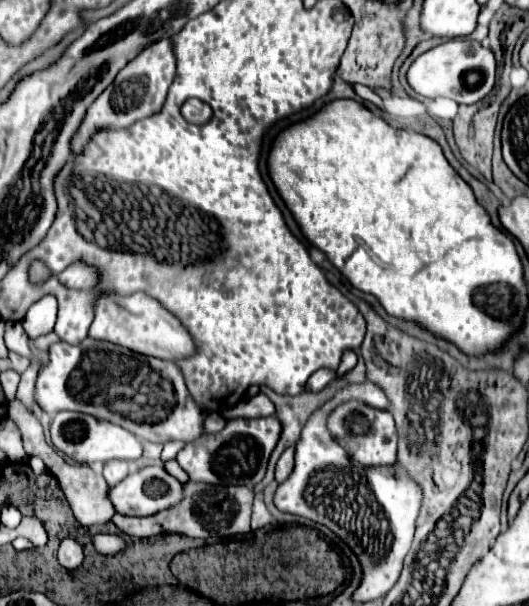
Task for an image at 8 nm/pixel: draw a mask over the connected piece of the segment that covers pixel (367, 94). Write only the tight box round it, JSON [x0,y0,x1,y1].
[355,84,385,110]

